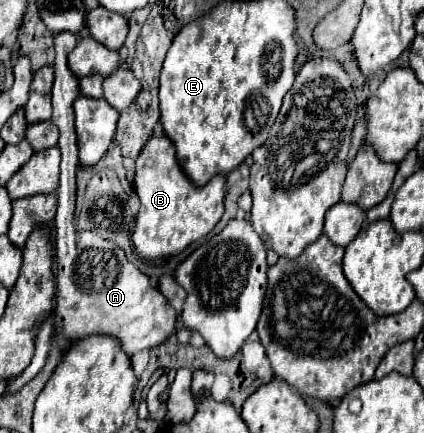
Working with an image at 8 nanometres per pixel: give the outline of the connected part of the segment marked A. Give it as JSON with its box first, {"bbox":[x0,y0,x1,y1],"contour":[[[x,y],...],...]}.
{"bbox":[52,31,178,355],"contour":[[[60,31],[54,35],[54,89],[52,89],[52,123],[60,131],[58,149],[62,151],[58,209],[56,209],[56,331],[66,341],[76,341],[88,335],[112,335],[120,339],[122,349],[134,355],[164,343],[176,333],[178,315],[166,297],[152,287],[150,279],[138,271],[124,255],[124,251],[92,231],[78,231],[74,227],[74,193],[78,147],[74,137],[74,119],[70,105],[78,97],[78,79],[68,71],[66,57],[78,43],[78,35]]]}

